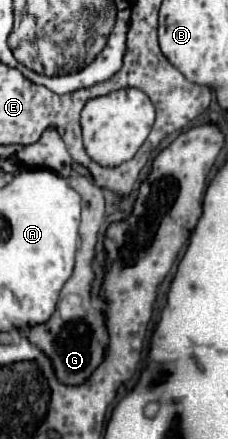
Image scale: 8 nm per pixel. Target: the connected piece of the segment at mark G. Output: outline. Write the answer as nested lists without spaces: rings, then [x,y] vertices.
[[[72,175],[68,179],[68,185],[82,197],[82,223],[80,223],[82,245],[76,253],[76,269],[74,269],[74,275],[66,281],[66,285],[60,293],[60,301],[58,301],[56,311],[50,317],[50,321],[32,327],[28,331],[28,339],[52,361],[52,369],[56,373],[58,383],[82,385],[96,371],[96,367],[104,361],[106,347],[108,347],[106,315],[100,309],[94,309],[90,303],[90,289],[94,283],[92,261],[96,257],[98,231],[104,221],[104,193],[100,187],[96,187],[92,183],[92,179],[88,179],[84,175]]]

